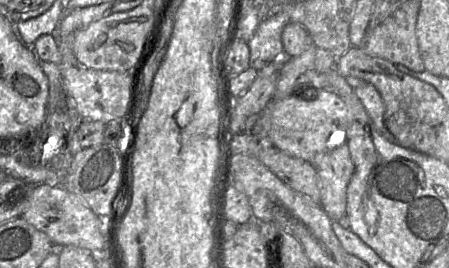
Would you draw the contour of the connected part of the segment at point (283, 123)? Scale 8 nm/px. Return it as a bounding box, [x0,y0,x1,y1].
[265,89,351,163]

